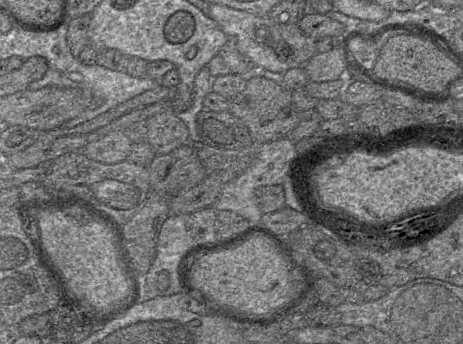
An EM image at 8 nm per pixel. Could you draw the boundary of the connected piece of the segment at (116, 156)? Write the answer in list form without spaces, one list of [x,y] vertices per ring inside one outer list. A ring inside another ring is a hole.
[[[115,130],[86,144],[82,153],[89,159],[105,164],[119,163],[128,158],[132,142],[122,130]]]

